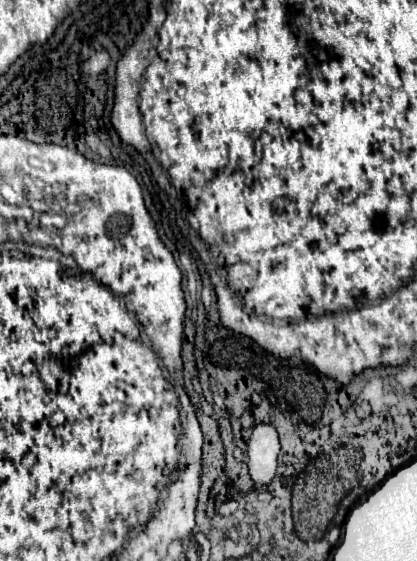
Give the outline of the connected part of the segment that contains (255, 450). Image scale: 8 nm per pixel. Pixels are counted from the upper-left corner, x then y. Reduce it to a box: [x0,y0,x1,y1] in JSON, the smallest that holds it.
[248,422,280,488]

